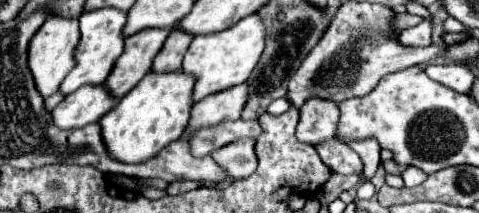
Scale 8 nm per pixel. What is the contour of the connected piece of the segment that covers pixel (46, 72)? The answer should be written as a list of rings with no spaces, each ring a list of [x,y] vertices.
[[[53,16],[53,18],[45,20],[45,24],[31,38],[31,42],[29,42],[29,70],[33,74],[33,80],[35,80],[35,86],[37,86],[39,94],[43,98],[55,94],[59,84],[63,82],[63,78],[75,66],[73,50],[77,46],[77,40],[79,40],[79,22],[59,18],[59,16]]]

